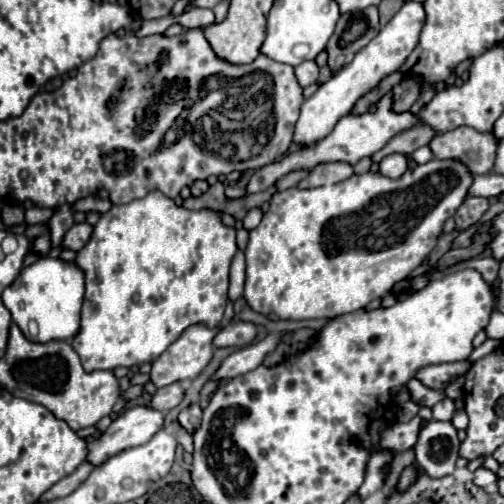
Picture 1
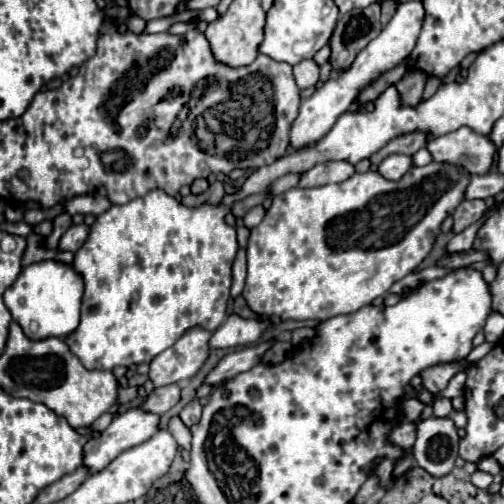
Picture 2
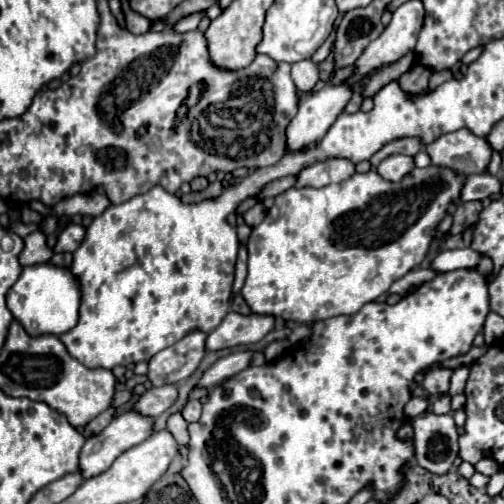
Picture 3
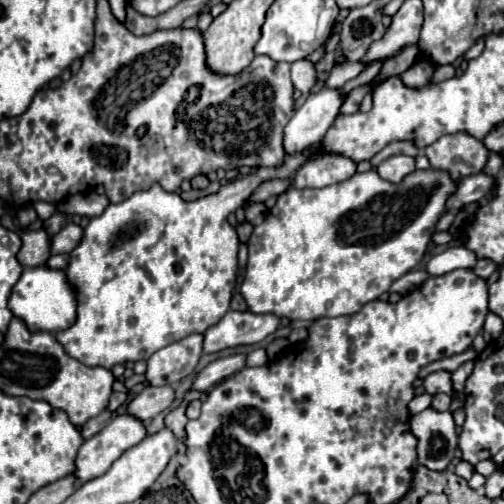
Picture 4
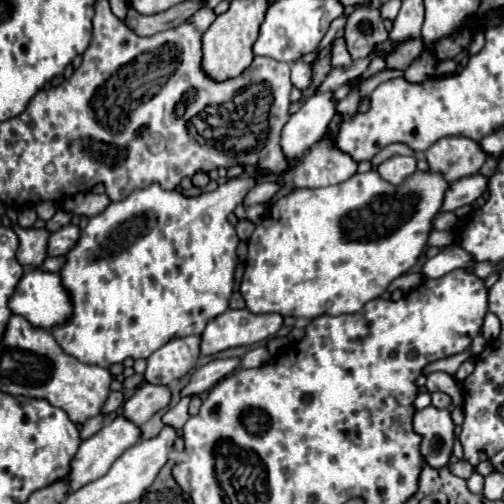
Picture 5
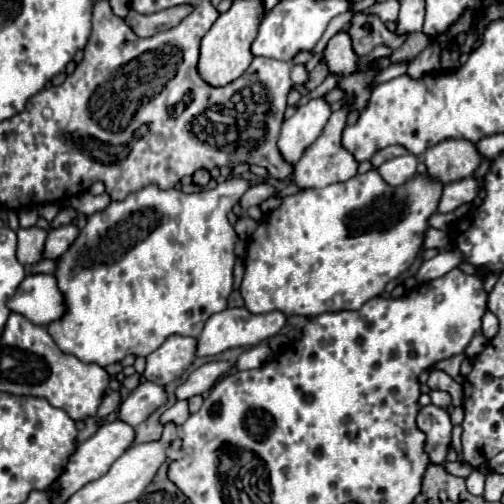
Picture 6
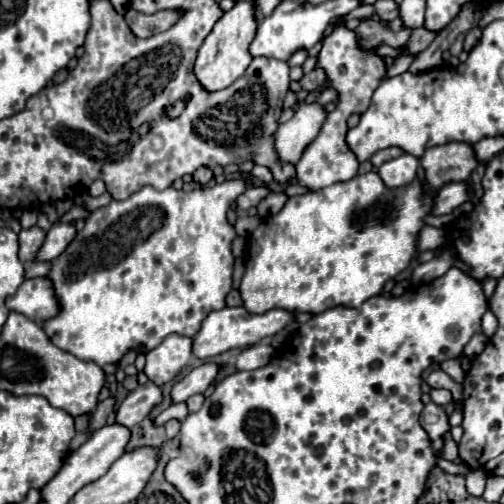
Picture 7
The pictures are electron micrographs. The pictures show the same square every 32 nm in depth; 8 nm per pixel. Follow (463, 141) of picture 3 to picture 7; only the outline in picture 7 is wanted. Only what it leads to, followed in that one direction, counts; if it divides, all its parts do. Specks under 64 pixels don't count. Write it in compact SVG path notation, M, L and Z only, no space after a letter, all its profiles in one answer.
M450 142L444 146L434 146L424 152L420 166L426 172L426 182L430 190L438 190L448 182L464 182L476 168L476 158L472 146L462 142Z

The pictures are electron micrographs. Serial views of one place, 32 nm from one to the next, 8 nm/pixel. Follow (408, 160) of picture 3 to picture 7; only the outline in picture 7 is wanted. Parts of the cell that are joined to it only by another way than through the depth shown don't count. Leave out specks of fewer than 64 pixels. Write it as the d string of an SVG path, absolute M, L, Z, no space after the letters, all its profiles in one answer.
M402 154L400 158L384 162L378 168L378 174L388 188L402 188L416 178L416 170L418 170L418 158L412 154Z

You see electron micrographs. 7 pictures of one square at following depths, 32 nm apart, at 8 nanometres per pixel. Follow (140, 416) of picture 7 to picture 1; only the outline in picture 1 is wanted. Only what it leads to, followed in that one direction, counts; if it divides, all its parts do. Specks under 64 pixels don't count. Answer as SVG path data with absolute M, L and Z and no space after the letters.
M176 382L176 384L170 384L170 386L158 388L148 406L158 410L158 412L168 412L168 410L172 410L174 406L180 404L182 396L184 396L184 386L180 382Z

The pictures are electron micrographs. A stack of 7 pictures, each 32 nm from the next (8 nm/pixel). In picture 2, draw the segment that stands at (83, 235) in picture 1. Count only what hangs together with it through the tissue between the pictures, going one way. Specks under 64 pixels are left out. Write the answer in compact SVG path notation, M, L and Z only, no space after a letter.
M72 224L72 226L62 234L62 238L60 238L60 242L58 242L58 250L60 250L60 252L64 252L64 250L76 252L76 250L84 244L86 236L88 236L88 226L84 226L84 224L80 224L80 226Z

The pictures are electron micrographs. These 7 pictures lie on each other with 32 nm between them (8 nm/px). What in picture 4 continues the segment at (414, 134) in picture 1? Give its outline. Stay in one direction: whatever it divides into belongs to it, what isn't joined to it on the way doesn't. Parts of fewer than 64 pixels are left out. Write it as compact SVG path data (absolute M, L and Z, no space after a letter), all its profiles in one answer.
M392 142L388 144L386 148L382 148L370 162L372 166L376 168L382 160L390 158L390 156L396 156L396 154L406 154L406 156L418 156L418 148L414 144L408 144L408 142Z

